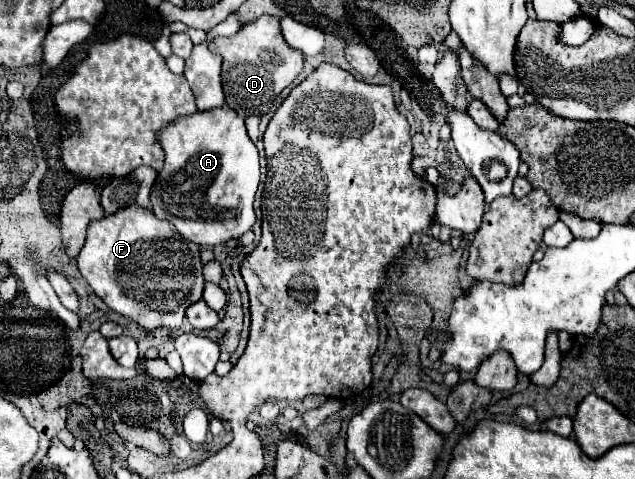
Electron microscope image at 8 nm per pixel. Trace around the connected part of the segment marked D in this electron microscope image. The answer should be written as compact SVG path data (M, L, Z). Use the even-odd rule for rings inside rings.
M261 16L245 24L235 36L215 38L209 44L209 50L223 58L223 92L229 98L233 96L233 110L241 118L251 114L263 116L269 112L281 90L287 88L303 68L303 54L299 50L291 50L291 46L283 40L277 16Z

